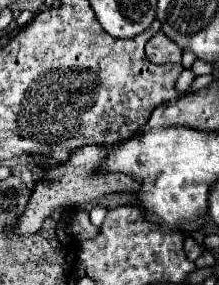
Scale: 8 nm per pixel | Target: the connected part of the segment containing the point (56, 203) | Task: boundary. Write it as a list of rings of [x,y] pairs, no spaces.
[[[89,144],[89,146],[73,152],[71,158],[65,164],[61,164],[59,168],[53,168],[49,174],[45,174],[45,178],[35,184],[35,192],[29,200],[29,206],[19,220],[19,232],[21,234],[33,234],[33,232],[41,230],[43,220],[53,210],[73,208],[77,202],[89,202],[89,200],[101,198],[101,196],[111,194],[111,192],[137,192],[137,190],[141,190],[141,182],[133,180],[131,176],[101,170],[101,164],[103,164],[103,160],[107,158],[109,152],[111,152],[111,146]]]

